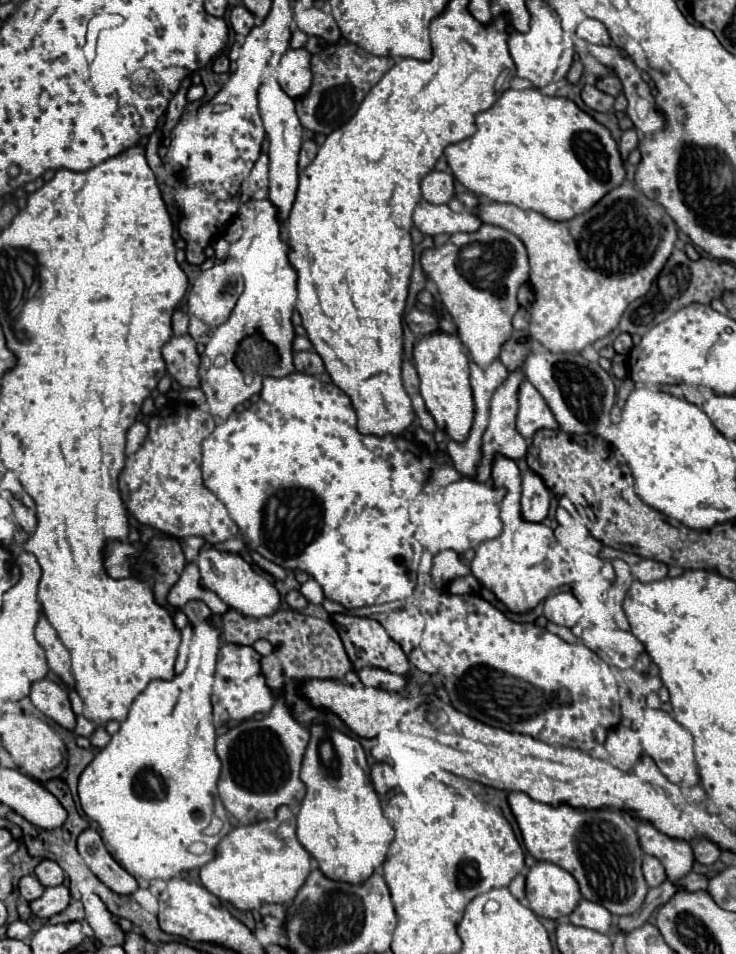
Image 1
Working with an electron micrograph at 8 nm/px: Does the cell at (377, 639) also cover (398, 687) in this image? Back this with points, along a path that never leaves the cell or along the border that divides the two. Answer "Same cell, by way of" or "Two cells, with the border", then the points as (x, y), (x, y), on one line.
Two cells, with the border (357, 672), (364, 667), (379, 667), (380, 669), (386, 669), (386, 671), (405, 676)

